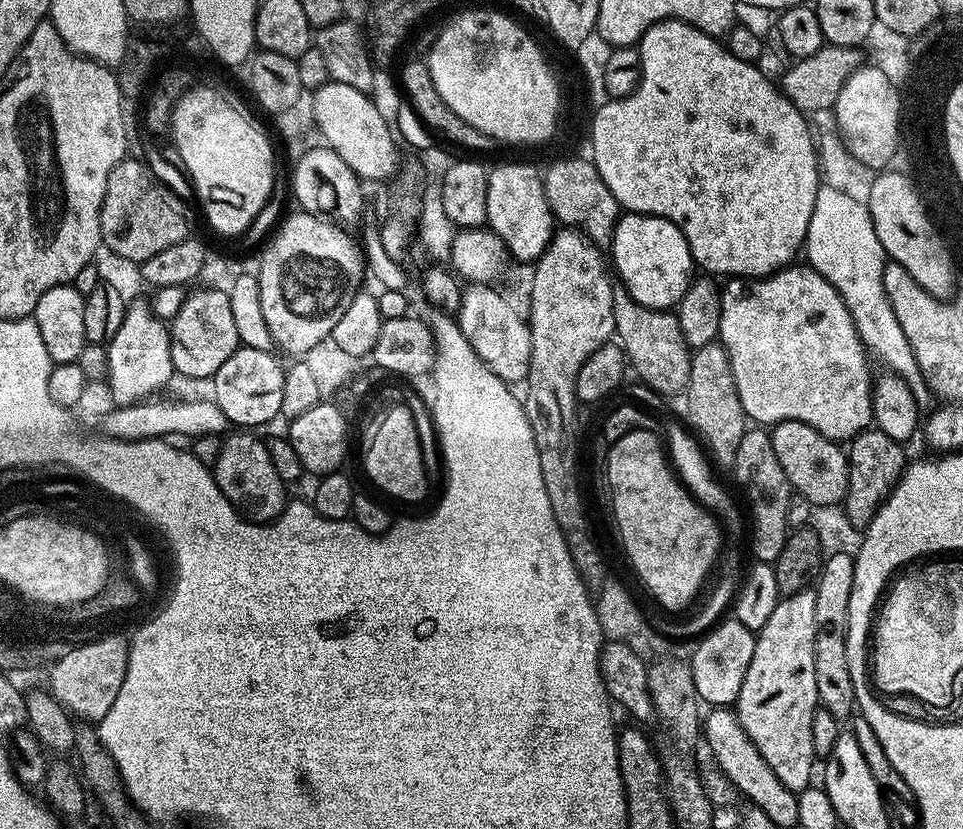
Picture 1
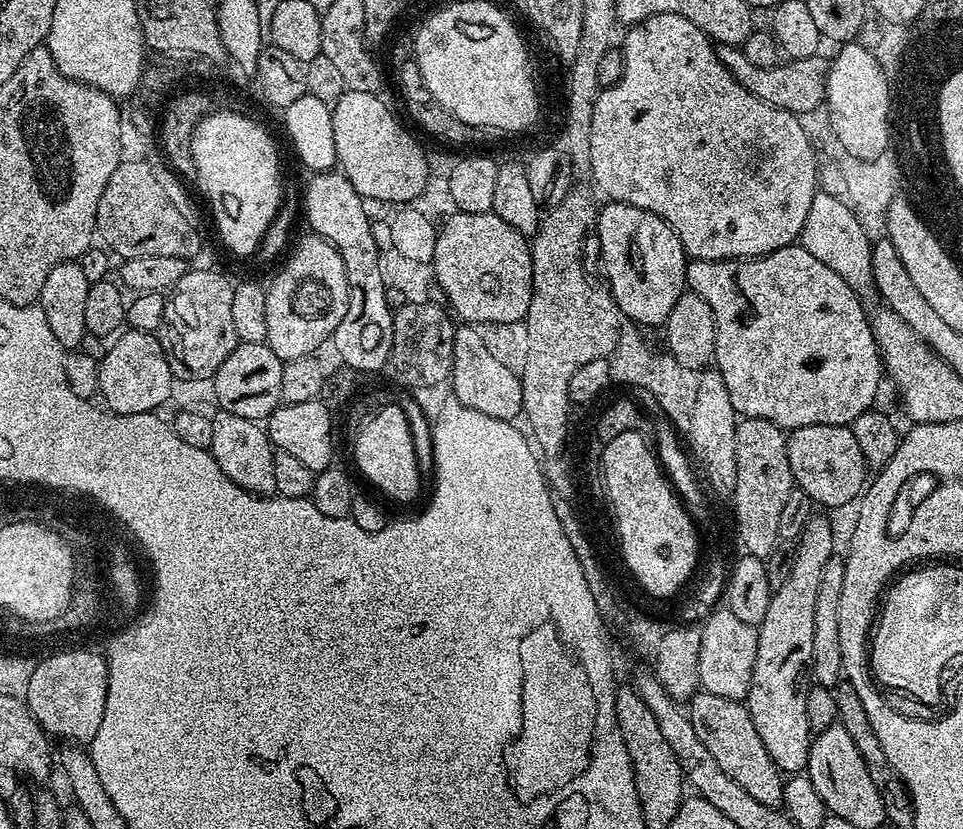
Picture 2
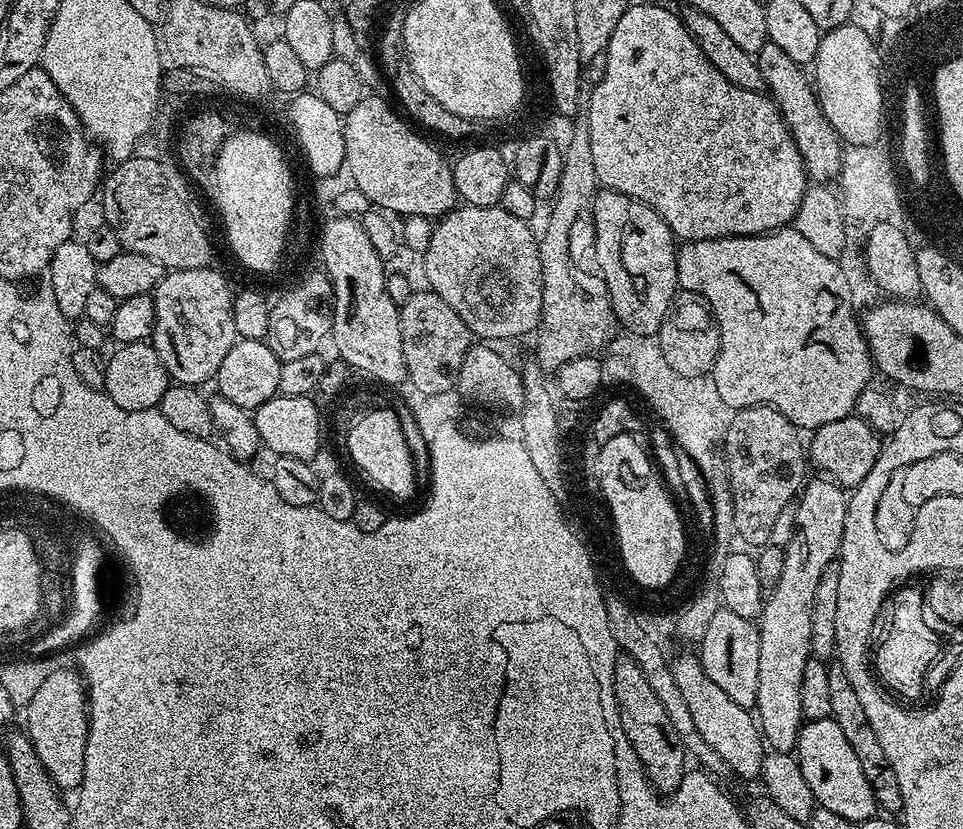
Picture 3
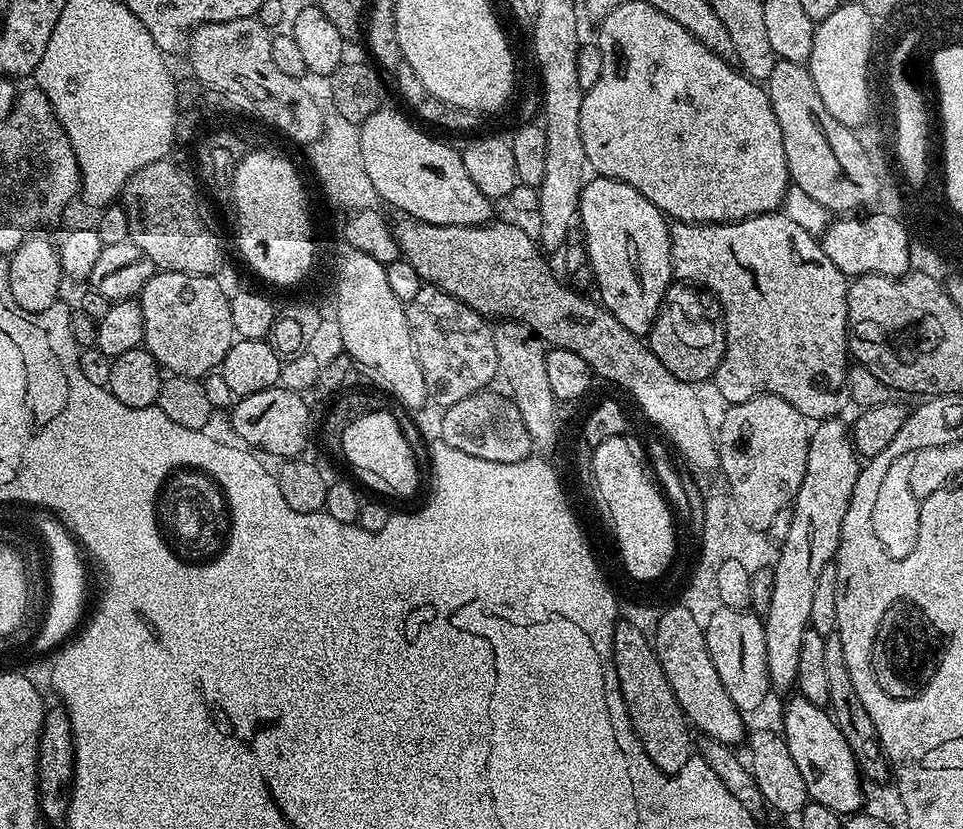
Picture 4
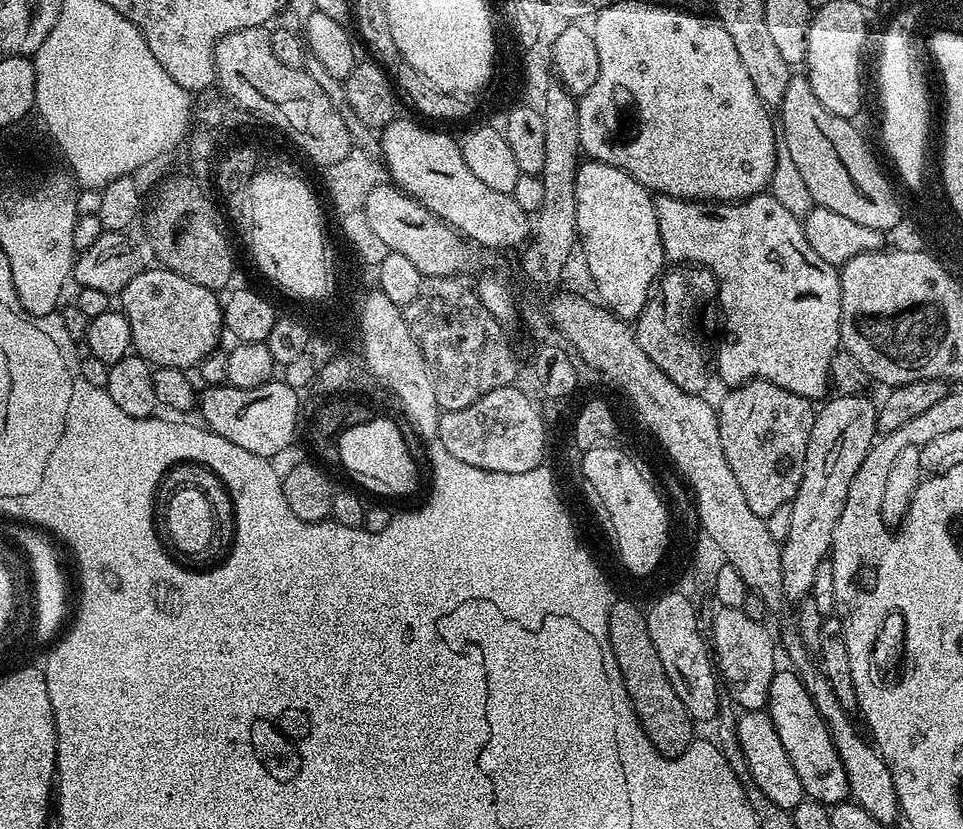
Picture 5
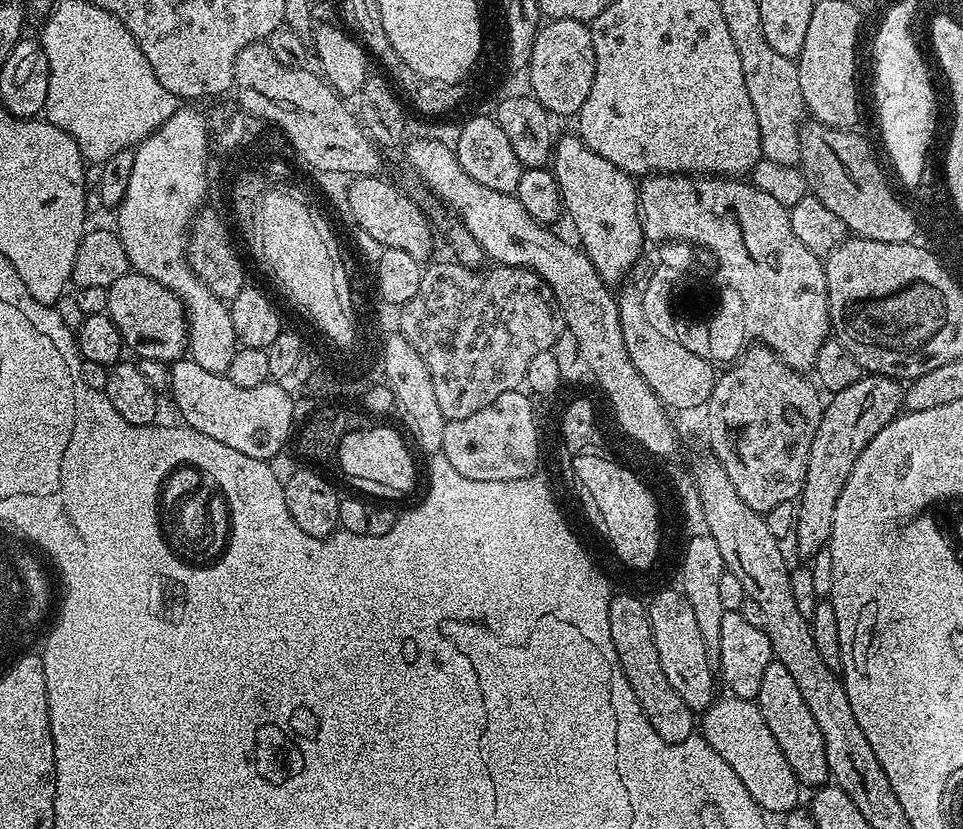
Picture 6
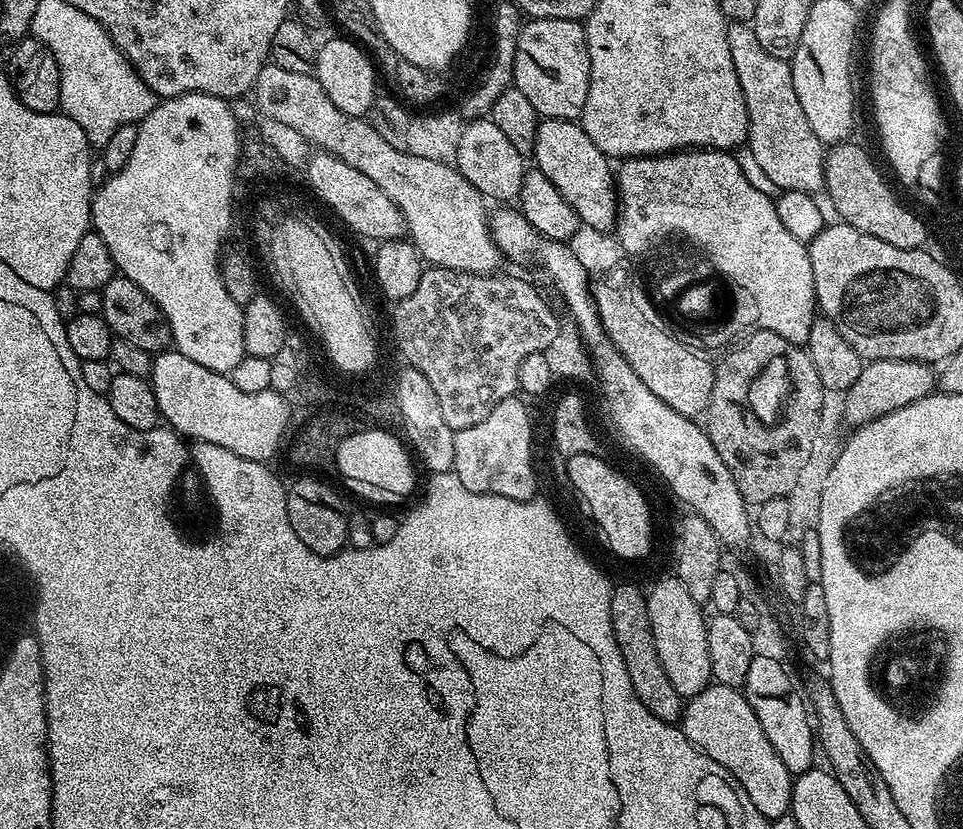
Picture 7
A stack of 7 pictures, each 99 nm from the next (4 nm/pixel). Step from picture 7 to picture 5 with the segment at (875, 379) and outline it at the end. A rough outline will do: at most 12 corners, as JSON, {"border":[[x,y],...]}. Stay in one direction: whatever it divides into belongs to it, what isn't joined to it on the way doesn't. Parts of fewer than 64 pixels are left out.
{"border":[[878,404],[819,405],[780,544],[789,601],[811,593]]}

